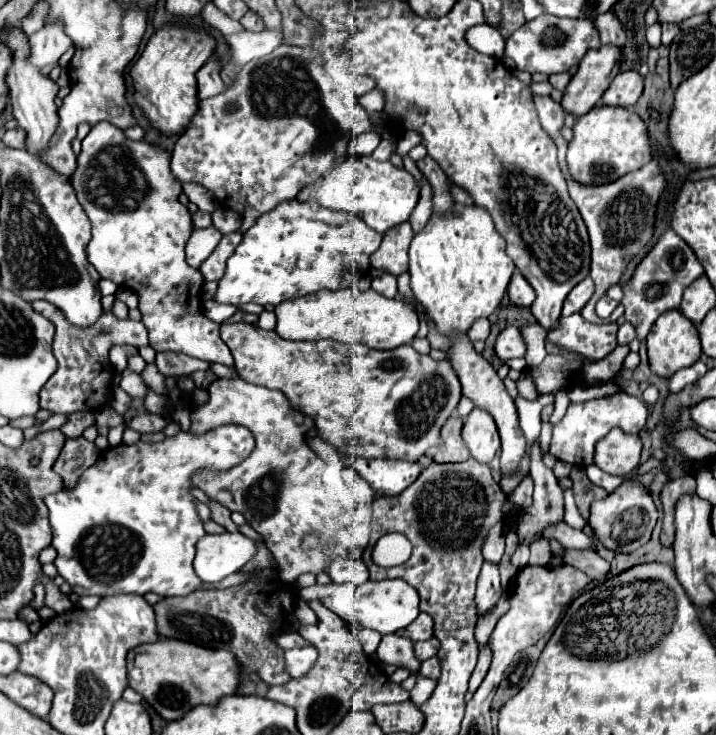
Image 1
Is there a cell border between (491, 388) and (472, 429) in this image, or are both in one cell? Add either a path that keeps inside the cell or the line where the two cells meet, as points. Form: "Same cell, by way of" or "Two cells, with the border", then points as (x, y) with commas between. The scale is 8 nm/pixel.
Two cells, with the border (474, 406), (483, 408), (483, 410), (486, 410), (495, 419), (501, 441), (500, 448)

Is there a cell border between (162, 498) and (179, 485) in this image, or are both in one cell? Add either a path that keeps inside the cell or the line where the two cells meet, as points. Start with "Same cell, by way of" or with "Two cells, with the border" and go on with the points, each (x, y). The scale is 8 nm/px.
Same cell, by way of (172, 494)

